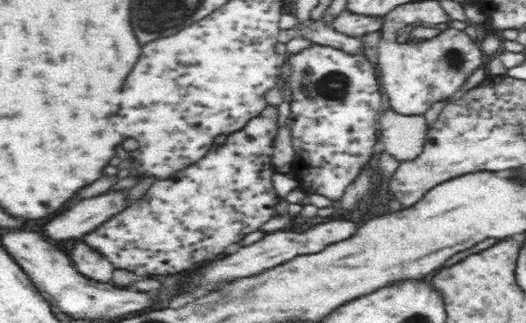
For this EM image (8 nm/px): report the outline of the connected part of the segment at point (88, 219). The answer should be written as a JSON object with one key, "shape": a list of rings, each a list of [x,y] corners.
{"shape":[[[110,190],[93,197],[83,199],[61,217],[53,217],[45,223],[43,229],[47,235],[54,240],[67,241],[68,239],[81,239],[91,230],[97,229],[104,221],[125,209],[127,203],[127,190]]]}

